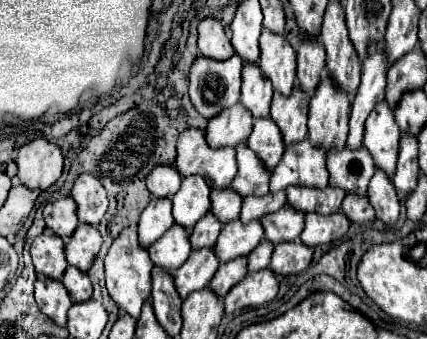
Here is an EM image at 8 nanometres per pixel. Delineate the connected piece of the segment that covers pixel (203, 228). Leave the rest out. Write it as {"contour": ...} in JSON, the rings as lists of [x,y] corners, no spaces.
{"contour":[[[207,213],[191,231],[191,237],[189,237],[191,249],[199,251],[205,247],[213,247],[219,237],[219,231],[221,231],[221,223],[211,213]]]}

